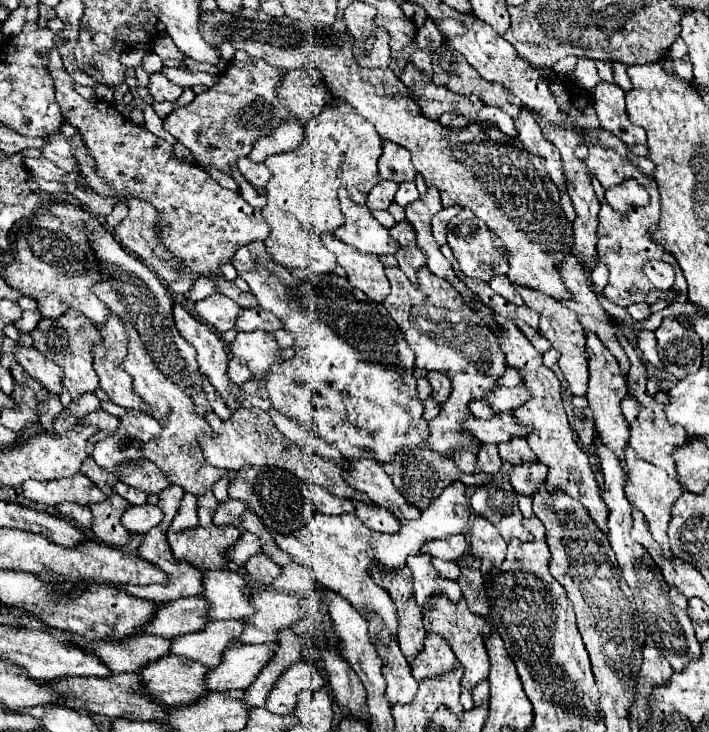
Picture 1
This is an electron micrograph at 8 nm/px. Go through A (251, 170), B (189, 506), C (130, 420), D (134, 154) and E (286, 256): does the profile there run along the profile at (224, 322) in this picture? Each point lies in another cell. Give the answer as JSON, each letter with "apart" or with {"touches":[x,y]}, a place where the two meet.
{"A":"apart","B":"apart","C":"apart","D":{"touches":[230,298]},"E":"apart"}

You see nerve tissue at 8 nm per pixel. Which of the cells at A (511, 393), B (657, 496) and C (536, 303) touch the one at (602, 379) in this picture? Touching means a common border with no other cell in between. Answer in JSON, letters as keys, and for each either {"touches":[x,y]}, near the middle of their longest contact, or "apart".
{"A":"apart","B":{"touches":[626,462]},"C":{"touches":[588,362]}}

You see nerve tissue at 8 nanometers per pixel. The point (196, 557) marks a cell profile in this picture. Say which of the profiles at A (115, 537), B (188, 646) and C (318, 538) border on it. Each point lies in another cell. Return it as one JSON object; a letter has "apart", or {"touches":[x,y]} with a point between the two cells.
{"A":"apart","B":"apart","C":"apart"}

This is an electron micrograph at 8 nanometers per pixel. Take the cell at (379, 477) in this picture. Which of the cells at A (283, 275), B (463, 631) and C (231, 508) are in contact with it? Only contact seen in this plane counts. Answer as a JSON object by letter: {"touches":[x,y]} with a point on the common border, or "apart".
{"A":{"touches":[368,458]},"B":"apart","C":"apart"}

